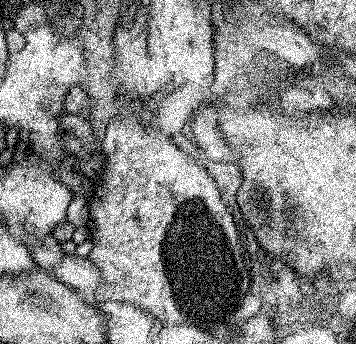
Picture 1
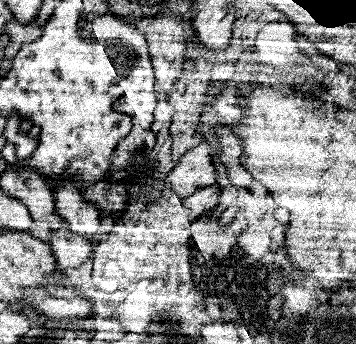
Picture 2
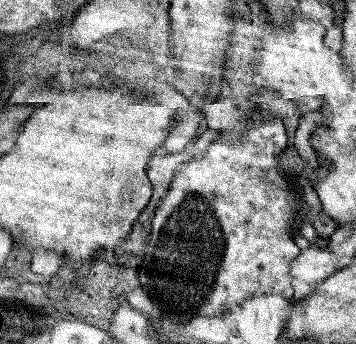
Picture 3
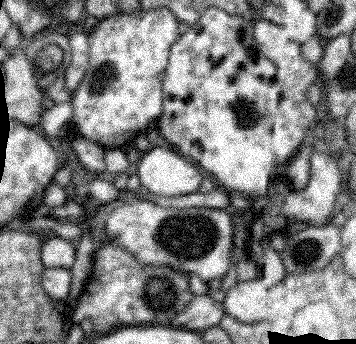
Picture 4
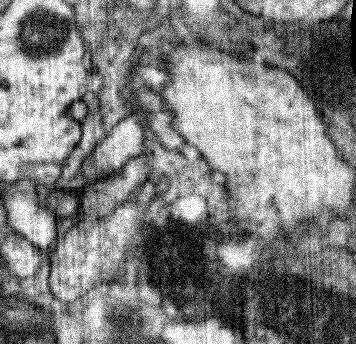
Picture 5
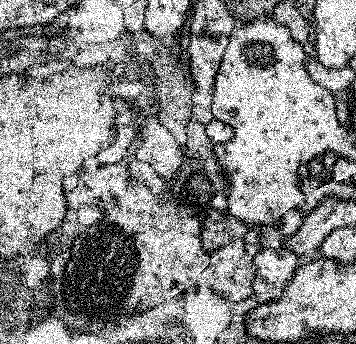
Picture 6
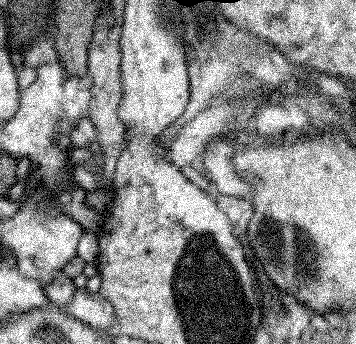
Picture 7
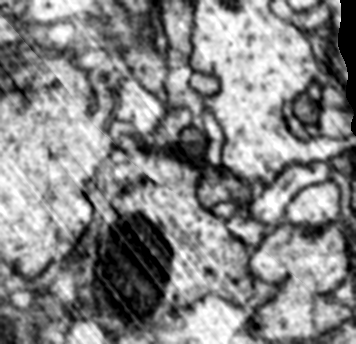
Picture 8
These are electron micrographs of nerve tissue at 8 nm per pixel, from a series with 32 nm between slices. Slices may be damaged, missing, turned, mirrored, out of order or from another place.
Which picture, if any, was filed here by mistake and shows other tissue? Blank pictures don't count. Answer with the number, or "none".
4

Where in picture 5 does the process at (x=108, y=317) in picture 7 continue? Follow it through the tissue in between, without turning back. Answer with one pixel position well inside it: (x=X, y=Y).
(x=21, y=260)

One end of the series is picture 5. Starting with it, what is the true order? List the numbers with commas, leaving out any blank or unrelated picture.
5, 2, 6, 8, 3, 1, 7

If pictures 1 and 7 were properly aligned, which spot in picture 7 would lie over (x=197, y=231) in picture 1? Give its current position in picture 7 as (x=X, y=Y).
(x=208, y=264)

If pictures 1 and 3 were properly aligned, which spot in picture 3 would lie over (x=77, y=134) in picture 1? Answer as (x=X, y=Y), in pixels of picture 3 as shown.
(x=311, y=129)

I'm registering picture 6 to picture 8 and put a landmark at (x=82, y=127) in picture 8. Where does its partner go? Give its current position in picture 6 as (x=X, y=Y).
(x=71, y=125)

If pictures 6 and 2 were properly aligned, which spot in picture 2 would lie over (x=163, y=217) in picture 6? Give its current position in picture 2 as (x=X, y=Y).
(x=167, y=197)

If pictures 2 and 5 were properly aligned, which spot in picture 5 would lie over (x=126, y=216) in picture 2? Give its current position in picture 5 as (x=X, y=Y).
(x=80, y=224)

